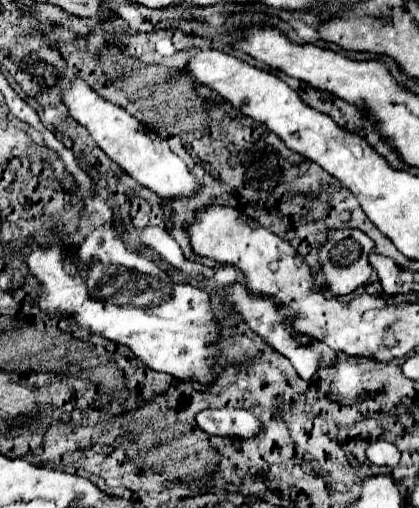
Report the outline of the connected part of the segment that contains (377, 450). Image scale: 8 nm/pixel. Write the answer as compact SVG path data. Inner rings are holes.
M377 440L367 448L367 458L375 465L394 467L399 463L401 453L391 442Z

